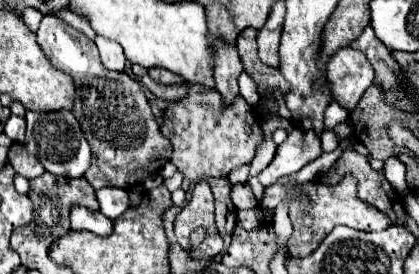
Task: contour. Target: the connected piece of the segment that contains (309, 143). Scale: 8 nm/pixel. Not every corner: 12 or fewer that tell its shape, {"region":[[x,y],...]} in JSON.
{"region":[[293,128],[257,178],[271,186],[321,154],[315,132]]}

